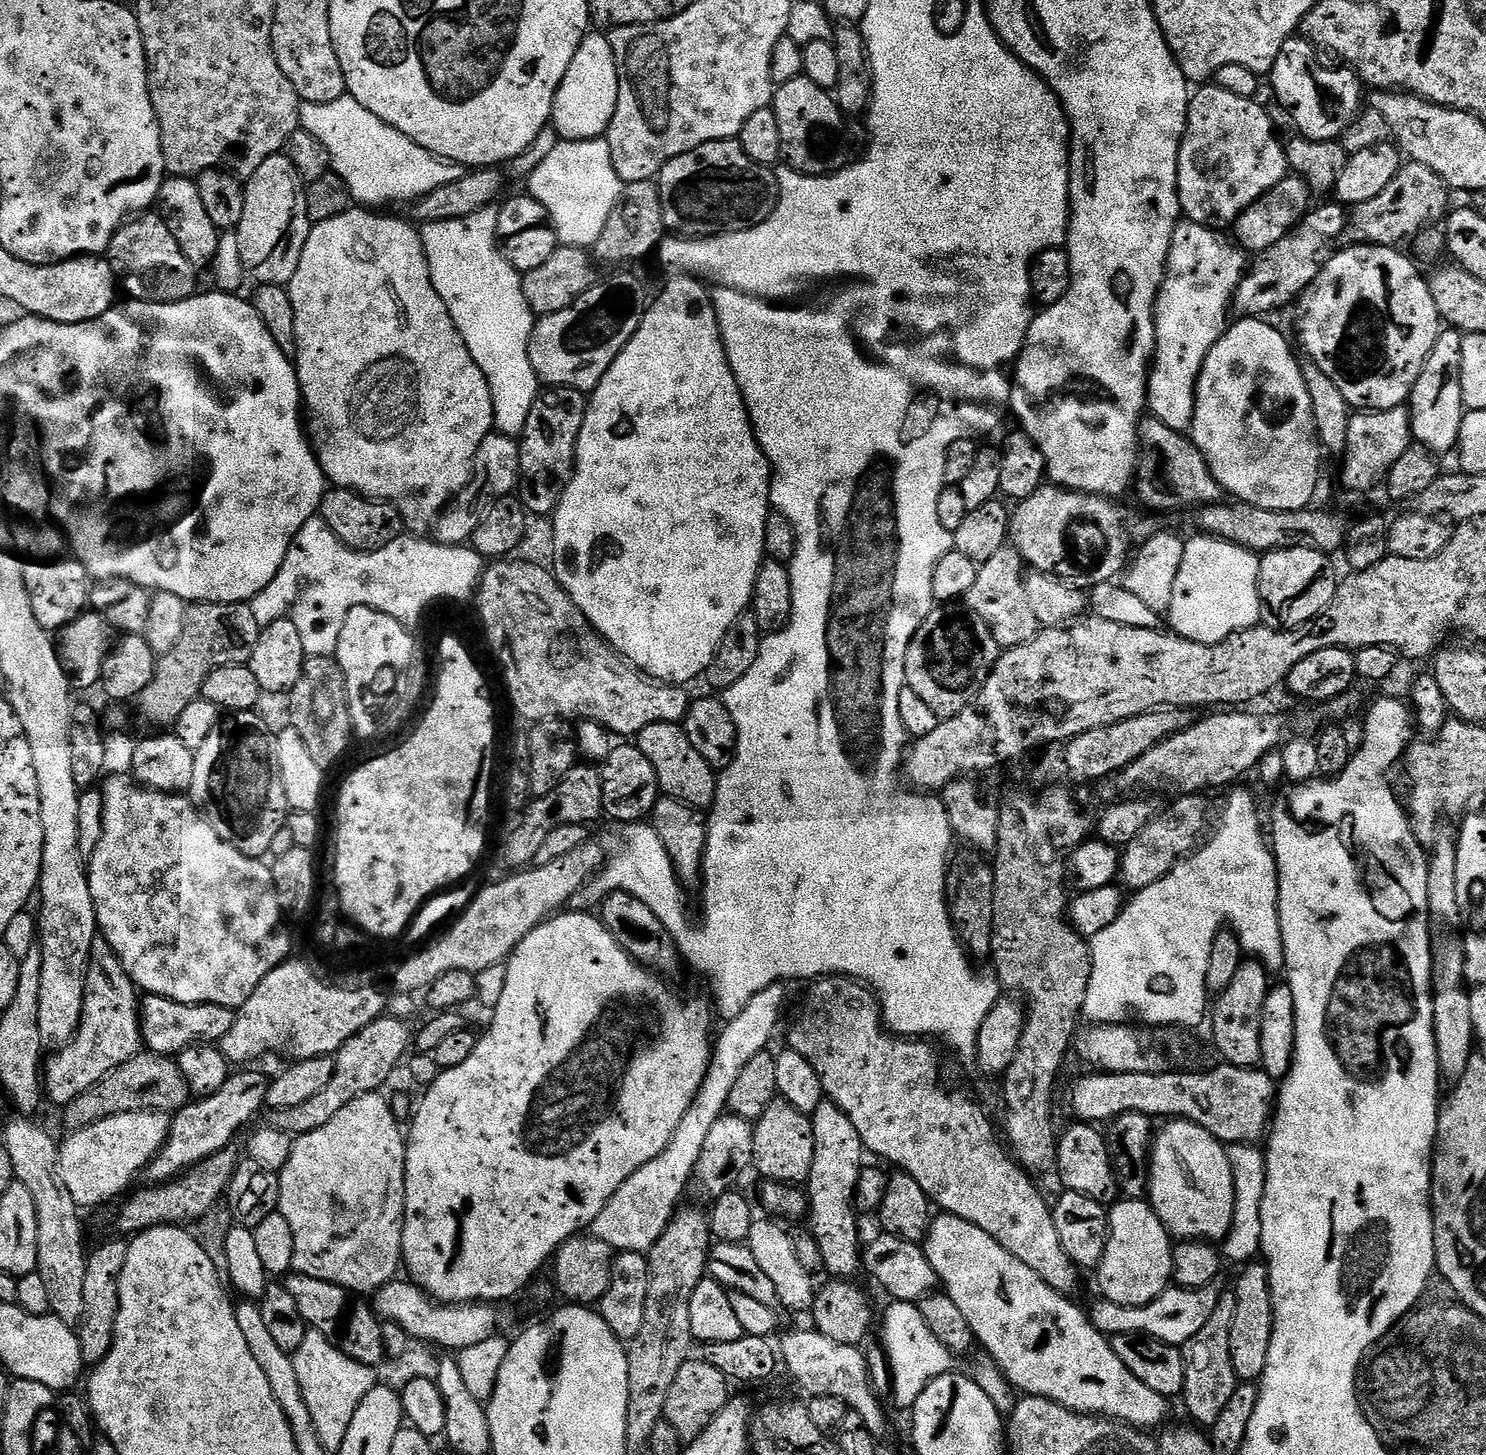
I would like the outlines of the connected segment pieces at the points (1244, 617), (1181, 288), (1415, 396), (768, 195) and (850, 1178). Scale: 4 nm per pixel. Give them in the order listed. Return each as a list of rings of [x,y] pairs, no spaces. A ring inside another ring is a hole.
[[[1196,534],[1184,545],[1182,566],[1178,570],[1178,578],[1174,581],[1174,598],[1170,598],[1170,606],[1166,613],[1166,620],[1172,623],[1171,631],[1175,635],[1193,640],[1199,644],[1217,644],[1230,634],[1239,632],[1241,628],[1254,628],[1261,623],[1262,605],[1258,590],[1258,570],[1260,556],[1237,544],[1219,540],[1217,536]]]
[[[1181,219],[1168,251],[1164,281],[1156,295],[1156,350],[1148,373],[1146,408],[1162,426],[1170,426],[1175,432],[1191,433],[1200,371],[1206,354],[1228,329],[1232,295],[1246,271],[1244,249],[1220,236],[1223,235],[1217,229]]]
[[[1451,326],[1440,331],[1438,342],[1434,342],[1434,350],[1430,350],[1410,397],[1412,439],[1419,447],[1427,448],[1433,454],[1451,453],[1460,437],[1466,411],[1462,398],[1463,341],[1464,336]]]
[[[736,138],[706,142],[686,154],[678,154],[678,158],[670,158],[670,162],[662,166],[658,187],[665,229],[669,233],[683,234],[689,238],[725,236],[728,232],[741,232],[758,226],[770,218],[780,197],[776,172],[767,164],[754,162],[754,158],[742,150],[739,139]]]
[[[825,1098],[818,1110],[810,1113],[810,1119],[814,1134],[814,1162],[806,1181],[806,1208],[810,1216],[812,1212],[810,1231],[822,1250],[825,1273],[832,1278],[852,1278],[862,1268],[862,1239],[856,1229],[854,1201],[866,1149],[854,1122],[832,1100]]]

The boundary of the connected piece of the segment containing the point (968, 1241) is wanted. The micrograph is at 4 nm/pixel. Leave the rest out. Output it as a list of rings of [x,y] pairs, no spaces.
[[[940,1214],[928,1225],[928,1235],[922,1241],[922,1247],[930,1266],[934,1266],[936,1279],[942,1285],[942,1291],[958,1306],[959,1312],[965,1316],[967,1324],[970,1325],[975,1343],[979,1347],[981,1344],[992,1355],[989,1356],[991,1363],[997,1365],[1000,1371],[1004,1373],[1009,1385],[1015,1386],[1017,1389],[1020,1387],[1021,1393],[1030,1396],[1041,1396],[1075,1412],[1103,1416],[1109,1420],[1118,1420],[1121,1424],[1129,1424],[1131,1428],[1153,1430],[1152,1428],[1157,1427],[1156,1429],[1159,1429],[1165,1423],[1163,1420],[1168,1416],[1169,1401],[1162,1394],[1154,1394],[1154,1390],[1150,1390],[1150,1386],[1138,1382],[1138,1378],[1134,1378],[1134,1374],[1130,1374],[1130,1370],[1126,1370],[1122,1358],[1118,1358],[1118,1354],[1114,1354],[1111,1339],[1092,1325],[1089,1313],[1085,1309],[1083,1312],[1075,1304],[1075,1299],[1063,1296],[1061,1292],[1056,1292],[1050,1286],[1046,1286],[1046,1282],[1042,1282],[1042,1278],[1038,1278],[1038,1274],[1034,1274],[1034,1270],[1030,1270],[1030,1266],[1026,1266],[1026,1262],[1014,1258],[1014,1254],[1010,1254],[1010,1250],[1002,1250],[1002,1246],[998,1246],[998,1242],[994,1242],[994,1238],[990,1238],[990,1234],[986,1234],[986,1230],[974,1226],[974,1222],[966,1222],[957,1216]]]

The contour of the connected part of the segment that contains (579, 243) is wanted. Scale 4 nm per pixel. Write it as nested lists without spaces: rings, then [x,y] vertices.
[[[607,139],[599,140],[560,140],[544,156],[544,161],[532,172],[528,180],[527,191],[542,206],[546,206],[548,217],[551,218],[556,228],[556,238],[561,245],[570,248],[587,249],[594,240],[594,224],[592,228],[592,192],[619,193],[622,181],[612,165],[610,158],[610,146]]]

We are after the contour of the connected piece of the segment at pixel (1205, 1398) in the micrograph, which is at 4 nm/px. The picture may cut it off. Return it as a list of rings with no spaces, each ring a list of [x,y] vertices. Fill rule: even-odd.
[[[1232,1290],[1221,1291],[1218,1306],[1214,1306],[1214,1314],[1210,1314],[1210,1322],[1190,1338],[1182,1346],[1184,1353],[1185,1382],[1182,1393],[1184,1408],[1193,1416],[1195,1423],[1200,1426],[1210,1426],[1218,1422],[1218,1414],[1226,1402],[1230,1402],[1237,1386],[1234,1374],[1234,1362],[1230,1362],[1230,1326],[1234,1322],[1234,1306],[1236,1294]]]

